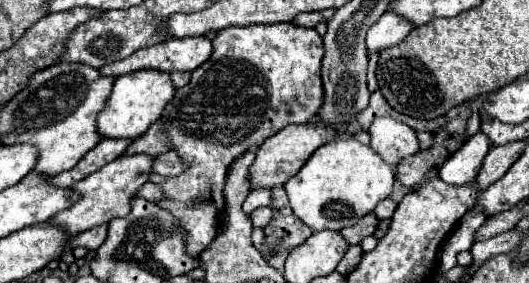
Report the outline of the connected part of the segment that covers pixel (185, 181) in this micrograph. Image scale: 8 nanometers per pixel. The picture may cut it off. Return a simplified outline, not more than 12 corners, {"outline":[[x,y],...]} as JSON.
{"outline":[[232,25],[162,119],[162,183],[190,255],[216,237],[230,161],[324,101],[324,45]]}

